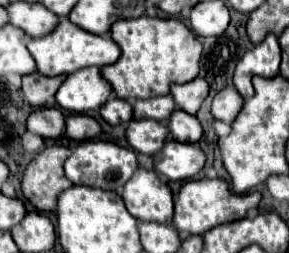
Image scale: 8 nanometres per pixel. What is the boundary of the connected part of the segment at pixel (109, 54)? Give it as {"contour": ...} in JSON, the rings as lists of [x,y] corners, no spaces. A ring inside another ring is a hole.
{"contour":[[[60,20],[52,34],[46,34],[42,38],[28,40],[28,50],[36,60],[38,72],[44,76],[58,76],[58,74],[72,74],[86,66],[106,66],[114,64],[120,56],[118,44],[110,36],[96,36],[88,34],[86,30],[74,26],[70,20]]]}

